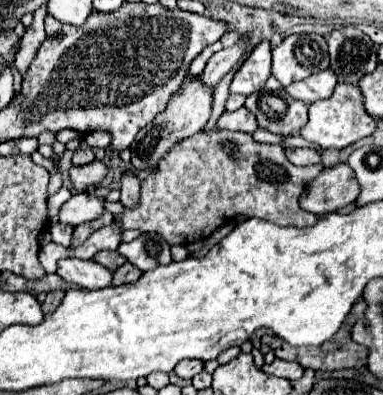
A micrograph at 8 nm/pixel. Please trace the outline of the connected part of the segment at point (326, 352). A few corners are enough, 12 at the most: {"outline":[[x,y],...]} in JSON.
{"outline":[[353,304],[337,338],[325,346],[273,350],[313,370],[355,368],[367,350],[351,340],[351,326],[367,304]]}

